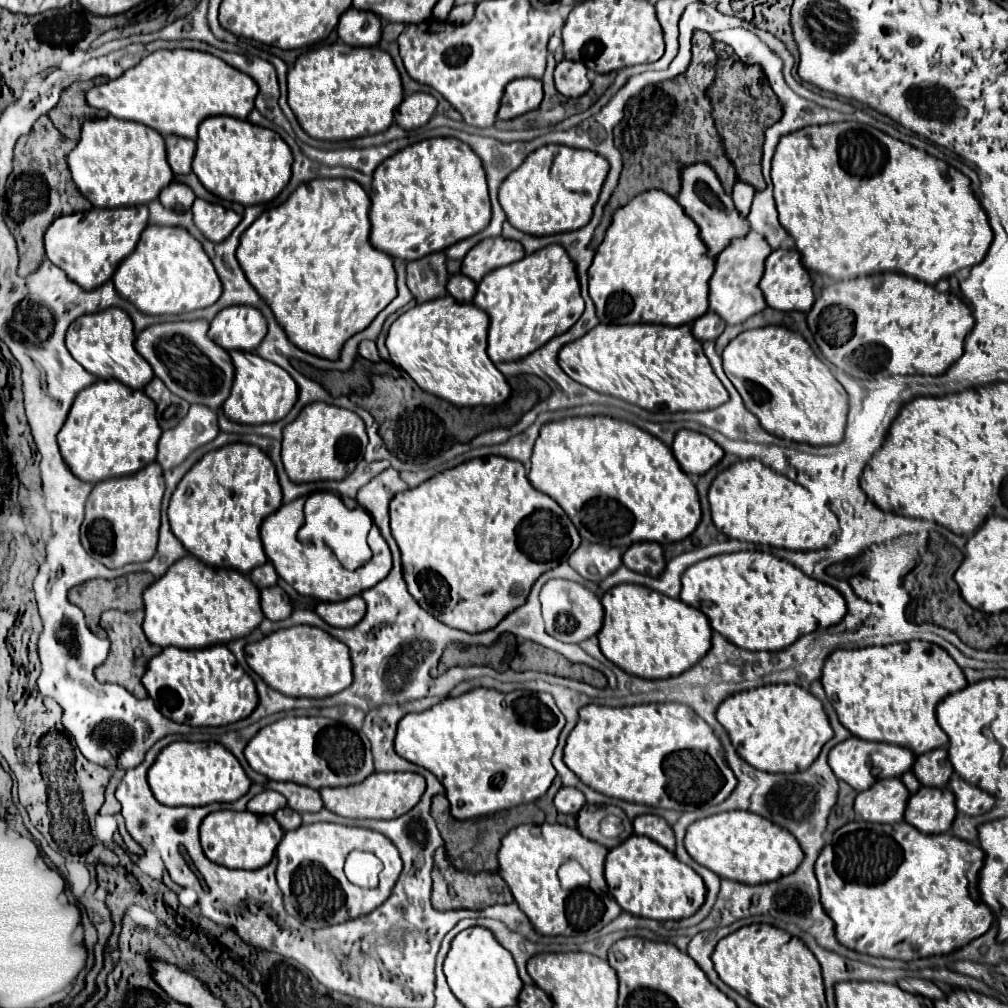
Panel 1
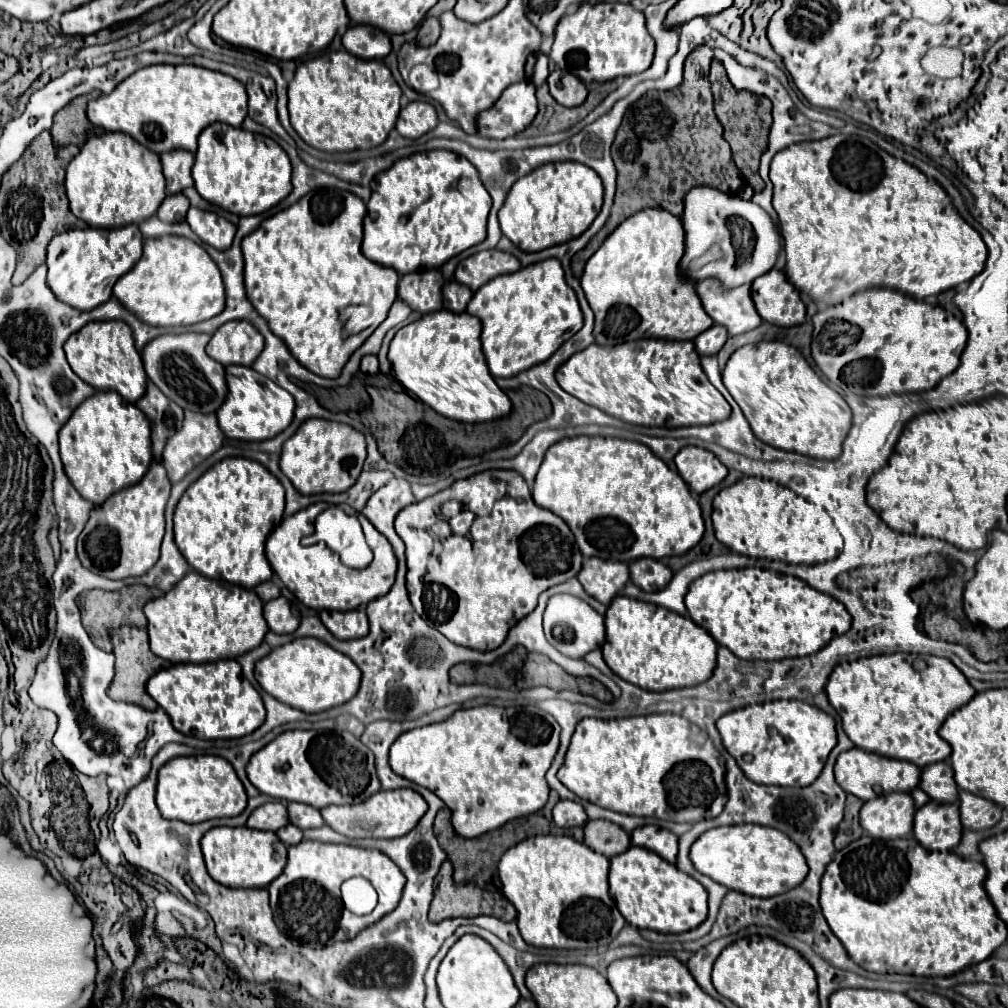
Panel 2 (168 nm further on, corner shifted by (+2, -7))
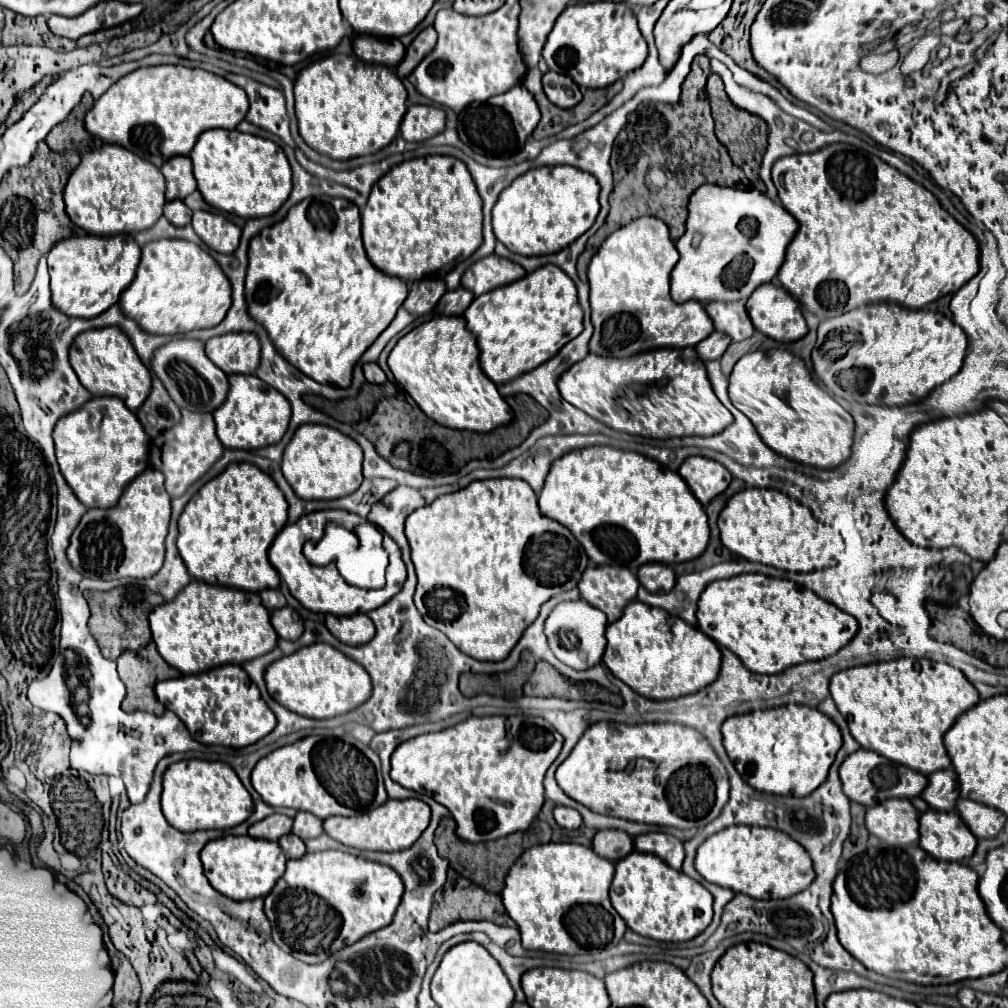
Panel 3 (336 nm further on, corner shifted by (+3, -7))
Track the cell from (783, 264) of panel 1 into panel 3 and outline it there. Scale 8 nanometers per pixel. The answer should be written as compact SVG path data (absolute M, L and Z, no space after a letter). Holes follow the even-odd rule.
M765 283L747 299L747 313L757 331L777 341L797 341L807 333L801 305L783 287Z

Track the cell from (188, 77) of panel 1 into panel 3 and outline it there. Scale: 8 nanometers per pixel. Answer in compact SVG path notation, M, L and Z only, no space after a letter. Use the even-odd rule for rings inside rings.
M157 65L137 69L111 85L109 91L103 93L95 101L93 109L85 115L85 127L91 135L101 137L105 143L117 143L153 163L155 167L161 167L173 155L189 155L203 131L217 127L235 129L245 119L247 109L249 103L245 91L215 73L203 69L187 69L183 65Z

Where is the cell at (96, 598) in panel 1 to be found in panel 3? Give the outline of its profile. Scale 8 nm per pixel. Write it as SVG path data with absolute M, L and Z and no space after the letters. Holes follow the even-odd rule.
M127 585L127 587L117 587L113 591L107 593L89 593L87 595L89 601L89 609L93 613L89 627L91 627L91 635L95 637L101 653L107 659L117 659L121 655L123 649L133 649L137 651L139 647L143 647L145 643L151 641L151 629L149 629L149 621L147 615L161 605L165 599L159 593L149 591L147 587L141 585Z

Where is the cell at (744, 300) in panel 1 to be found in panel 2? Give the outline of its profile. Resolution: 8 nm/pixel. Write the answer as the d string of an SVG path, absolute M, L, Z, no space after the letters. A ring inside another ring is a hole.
M706 279L706 283L696 285L696 293L706 313L714 319L714 323L724 325L730 337L752 331L762 321L754 311L754 303L750 299L750 287L736 287L734 291L722 291L718 283Z

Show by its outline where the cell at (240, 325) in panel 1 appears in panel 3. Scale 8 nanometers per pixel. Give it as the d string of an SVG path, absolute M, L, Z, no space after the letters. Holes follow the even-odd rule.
M225 333L209 339L205 347L207 357L227 375L255 373L259 367L261 345L253 333Z

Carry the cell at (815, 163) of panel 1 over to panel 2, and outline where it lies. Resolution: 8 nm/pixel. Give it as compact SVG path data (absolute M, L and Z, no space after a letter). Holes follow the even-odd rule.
M832 135L826 137L822 141L814 141L814 143L798 143L794 147L786 147L782 149L770 165L770 181L774 183L774 209L778 213L780 219L780 227L782 227L782 237L784 237L784 251L786 251L786 279L800 291L806 293L812 301L822 303L822 305L838 305L844 299L848 299L850 295L864 291L864 289L872 289L872 287L890 287L896 289L900 293L906 293L914 299L926 299L930 295L954 289L960 283L968 283L972 281L976 275L982 273L984 263L986 263L986 255L988 249L982 241L982 237L978 235L978 231L974 231L954 209L952 199L946 195L946 191L930 177L926 177L922 171L918 171L916 167L912 167L910 163L892 157L890 153L882 151L876 143L872 143L866 137L856 137L856 135Z

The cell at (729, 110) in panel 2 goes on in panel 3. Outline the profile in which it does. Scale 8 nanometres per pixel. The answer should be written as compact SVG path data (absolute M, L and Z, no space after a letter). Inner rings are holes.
M715 73L707 81L707 93L709 93L709 101L711 101L713 119L715 119L717 139L727 147L733 163L747 175L747 179L753 183L753 187L757 187L759 191L765 191L765 183L759 177L759 165L761 165L761 157L767 147L767 133L769 133L767 123L759 115L749 115L749 111L741 111L739 107L733 107L733 103L729 103L729 97L725 95L721 77Z

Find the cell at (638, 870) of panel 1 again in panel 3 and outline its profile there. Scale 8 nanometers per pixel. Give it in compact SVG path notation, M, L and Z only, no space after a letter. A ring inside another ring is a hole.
M637 851L615 863L611 903L629 929L657 941L689 941L697 937L713 917L713 897L703 885L681 871L673 871L673 867L657 859L657 855Z

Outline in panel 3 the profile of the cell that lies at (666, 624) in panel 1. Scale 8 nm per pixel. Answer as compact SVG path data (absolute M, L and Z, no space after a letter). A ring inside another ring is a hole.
M637 599L633 603L629 603L629 607L625 607L625 611L617 623L607 625L605 635L607 635L607 649L603 655L603 663L617 679L621 679L635 693L639 693L647 699L673 699L673 697L681 697L687 693L695 693L695 691L703 689L705 685L713 683L719 673L719 667L721 667L721 651L713 639L709 639L705 633L701 633L697 627L685 623L683 619L669 615L663 609L645 605Z

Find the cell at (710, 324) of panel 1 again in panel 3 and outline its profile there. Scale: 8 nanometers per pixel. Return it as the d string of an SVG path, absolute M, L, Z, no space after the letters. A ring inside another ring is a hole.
M713 331L707 339L697 343L695 351L701 357L701 361L713 361L713 359L719 359L725 353L729 343L731 343L729 335L721 333L721 331Z

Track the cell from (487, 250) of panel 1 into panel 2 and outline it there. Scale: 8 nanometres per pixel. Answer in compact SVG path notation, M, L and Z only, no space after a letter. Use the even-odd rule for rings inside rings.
M490 249L464 259L458 265L454 277L458 283L470 287L470 291L478 291L490 279L504 273L514 273L518 269L520 269L520 261L514 255L498 249Z

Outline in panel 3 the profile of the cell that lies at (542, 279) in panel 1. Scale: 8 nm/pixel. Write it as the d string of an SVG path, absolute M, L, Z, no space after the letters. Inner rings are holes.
M543 265L509 285L497 287L475 297L463 317L467 321L469 331L477 339L481 351L481 369L495 385L503 385L549 361L565 343L569 343L583 331L583 309L577 301L575 283L557 265Z

